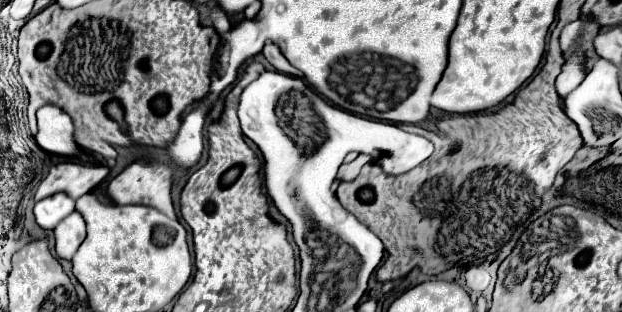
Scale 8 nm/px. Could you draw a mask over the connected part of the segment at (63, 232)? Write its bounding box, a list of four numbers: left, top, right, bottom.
[53,211,85,259]

